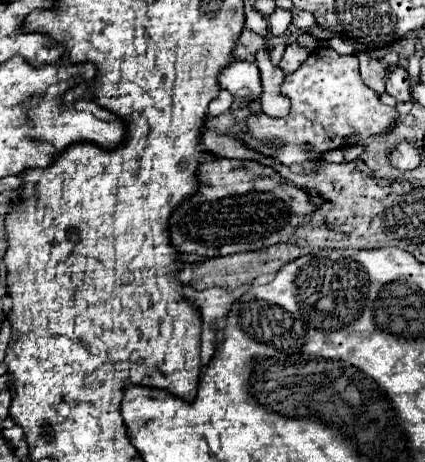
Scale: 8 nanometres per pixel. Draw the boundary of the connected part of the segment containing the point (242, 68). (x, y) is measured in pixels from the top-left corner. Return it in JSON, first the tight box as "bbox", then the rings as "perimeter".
{"bbox":[218,59,262,101],"perimeter":[[[234,59],[230,65],[232,67],[228,67],[228,71],[222,71],[218,75],[220,87],[228,89],[234,97],[240,97],[244,101],[258,99],[262,95],[262,83],[256,63]]]}

